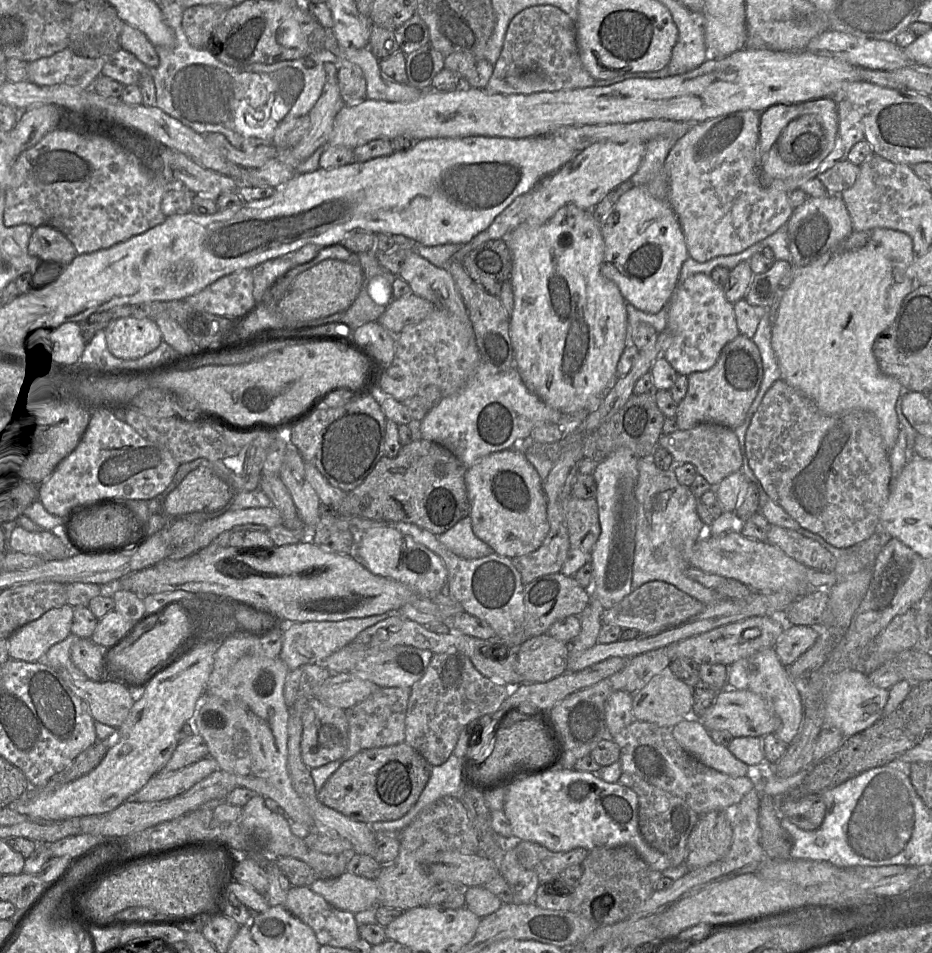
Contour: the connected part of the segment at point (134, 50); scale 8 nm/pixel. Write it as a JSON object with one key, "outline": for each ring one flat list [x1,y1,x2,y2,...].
{"outline":[[127,23,123,24,120,33,120,48,136,56,150,69,155,69,159,65,155,46,140,30]]}

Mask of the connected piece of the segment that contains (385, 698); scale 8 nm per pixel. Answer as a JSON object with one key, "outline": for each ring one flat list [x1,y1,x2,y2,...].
{"outline":[[376,688,365,700,345,711,348,746,342,758,349,760,362,750,396,745,405,739,405,718,410,688]]}

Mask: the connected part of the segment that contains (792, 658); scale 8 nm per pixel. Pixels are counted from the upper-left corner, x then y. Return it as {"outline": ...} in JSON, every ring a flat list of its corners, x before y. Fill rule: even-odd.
{"outline":[[794,625,777,639,775,651,781,663,787,668,806,653,820,636,819,627]]}

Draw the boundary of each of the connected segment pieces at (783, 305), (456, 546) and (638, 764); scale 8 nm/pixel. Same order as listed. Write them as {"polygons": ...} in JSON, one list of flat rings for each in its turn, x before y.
{"polygons":[[[888,228,853,230,817,262,793,269,791,282,779,298,777,317,771,329,771,344,781,379,812,400,825,414,840,415,854,409,873,413,879,422,888,453,900,432,895,406,904,388,895,378,881,372,873,345,876,338,893,323,903,299,915,286,907,275,915,257,912,238,904,232]],[[469,515,459,520,450,529,437,535,437,537,445,547,466,559,481,558,494,553,488,544,474,534]],[[635,720,611,738,620,748,622,773,637,775,649,784,665,790,681,799,699,816,714,810,725,810,738,804,746,793,754,788,753,780,746,776,733,777,707,767,687,753,672,735,672,728]]]}

